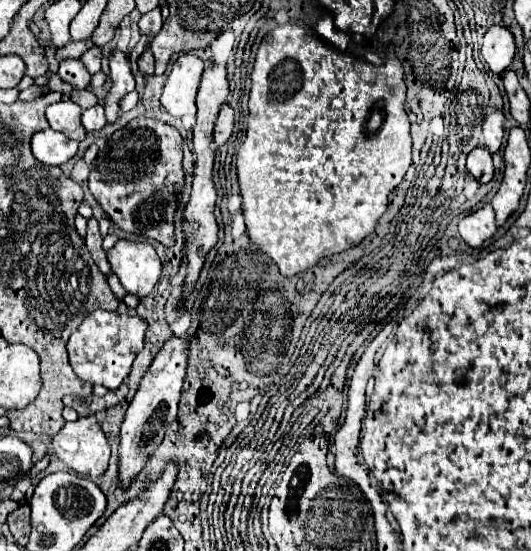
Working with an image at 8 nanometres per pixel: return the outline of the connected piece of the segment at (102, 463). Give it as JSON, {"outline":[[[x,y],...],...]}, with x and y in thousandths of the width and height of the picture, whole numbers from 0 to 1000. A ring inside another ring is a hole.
{"outline":[[[179,755],[122,766],[96,806],[111,835],[153,864],[183,868],[202,853],[209,813]]]}

